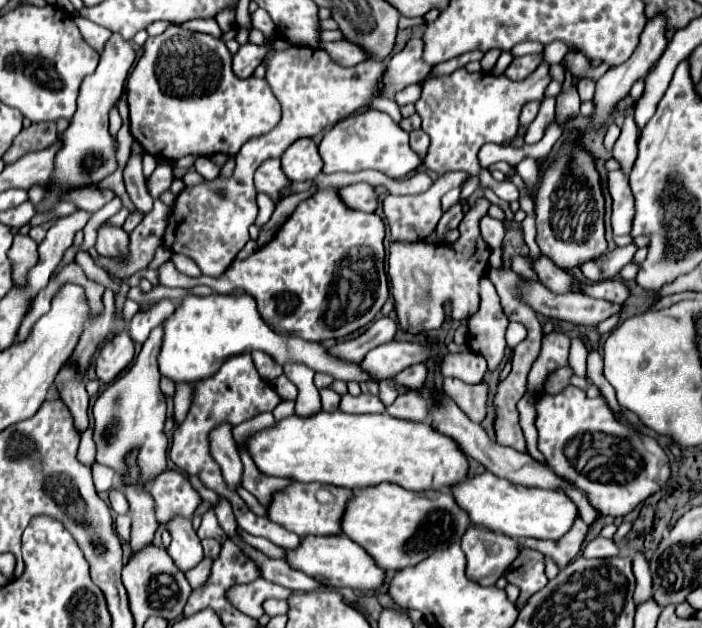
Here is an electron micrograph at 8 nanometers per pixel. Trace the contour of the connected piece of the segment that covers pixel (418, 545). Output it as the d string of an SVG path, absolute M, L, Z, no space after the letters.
M388 482L356 492L342 520L342 532L360 544L384 570L402 570L420 564L432 552L458 544L468 526L468 512L452 500L450 492L412 492Z

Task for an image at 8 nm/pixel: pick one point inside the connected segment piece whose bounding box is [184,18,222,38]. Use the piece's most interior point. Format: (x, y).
(209, 26)

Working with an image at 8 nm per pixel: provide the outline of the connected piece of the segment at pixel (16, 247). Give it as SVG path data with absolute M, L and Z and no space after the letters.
M16 234L14 236L14 244L12 244L8 256L10 256L12 268L14 268L14 274L12 274L14 276L14 286L22 288L26 284L28 270L36 266L36 260L38 260L38 244L30 236Z

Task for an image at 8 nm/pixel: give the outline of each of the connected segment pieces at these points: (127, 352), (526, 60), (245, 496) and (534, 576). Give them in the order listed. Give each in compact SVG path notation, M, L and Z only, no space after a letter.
M120 332L108 342L96 358L96 374L104 384L110 384L134 358L134 342L126 332Z
M532 54L532 56L522 56L522 58L514 58L512 64L506 68L506 76L510 80L522 80L528 74L532 74L536 70L536 66L542 62L542 54Z
M240 486L240 488L236 490L236 492L244 500L244 502L252 512L254 512L257 516L268 518L267 510L249 491Z
M520 546L520 556L516 556L516 560L506 568L504 578L508 580L508 584L520 588L520 596L516 600L516 608L520 610L524 602L528 602L528 596L542 590L548 582L544 574L544 554Z

